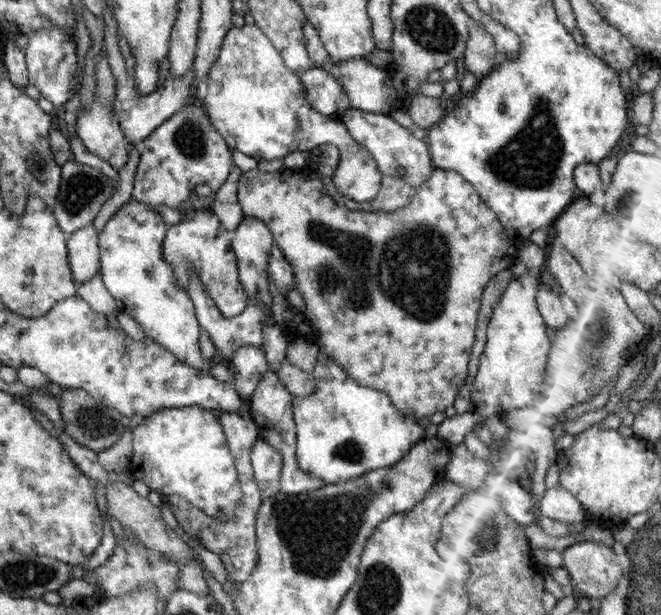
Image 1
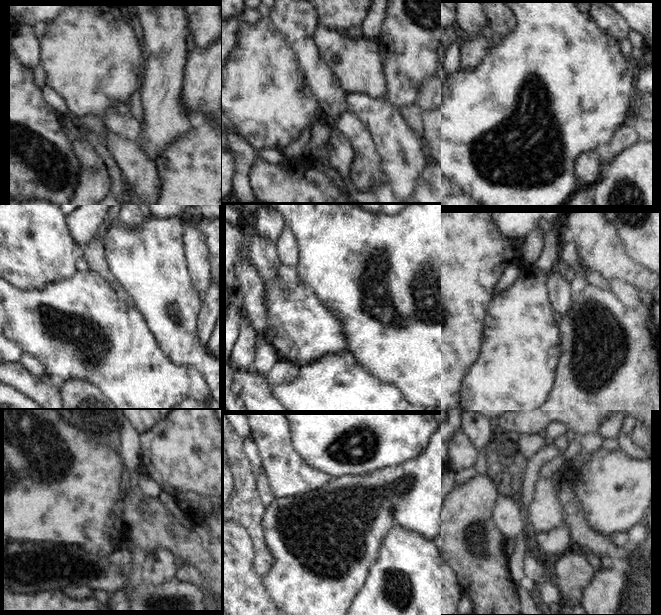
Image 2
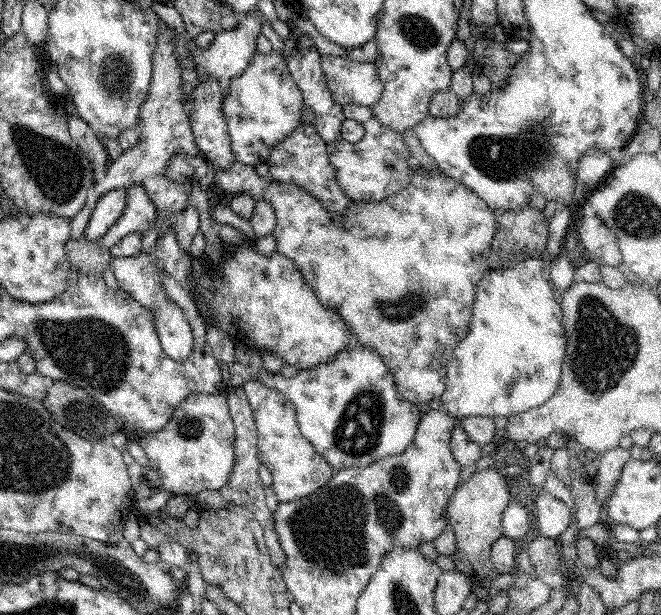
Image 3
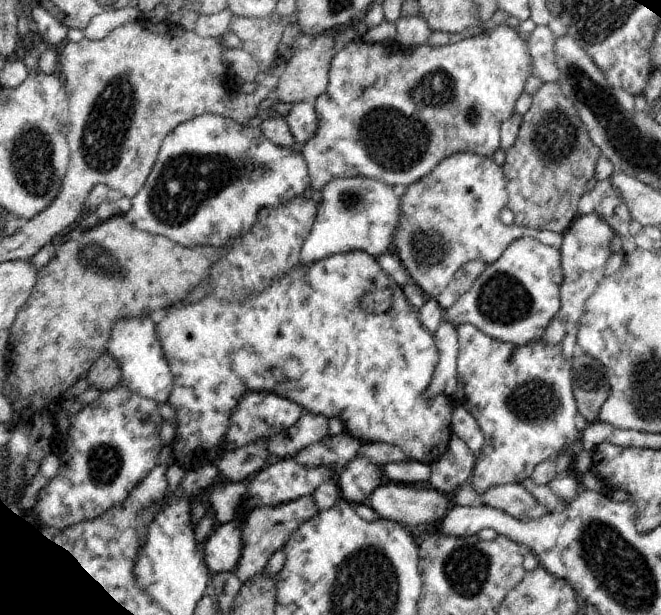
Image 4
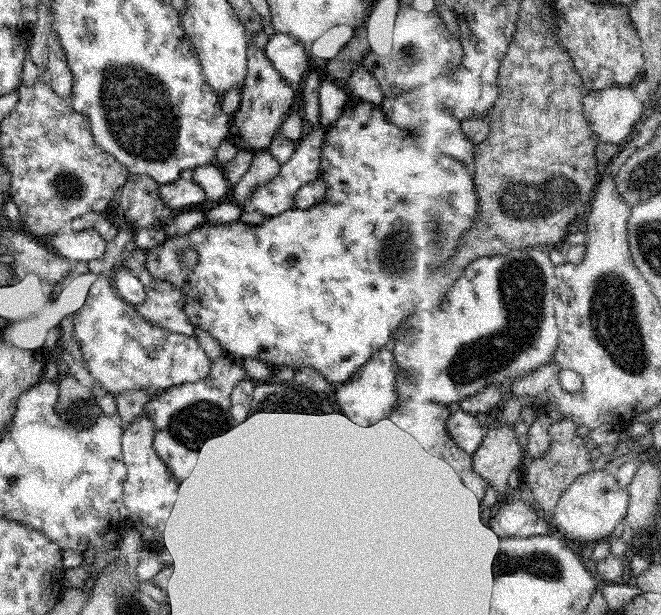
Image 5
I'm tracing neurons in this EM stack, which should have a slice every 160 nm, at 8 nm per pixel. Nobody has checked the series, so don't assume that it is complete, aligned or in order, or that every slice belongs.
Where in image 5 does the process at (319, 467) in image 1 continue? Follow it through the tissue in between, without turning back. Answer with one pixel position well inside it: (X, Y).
(365, 401)

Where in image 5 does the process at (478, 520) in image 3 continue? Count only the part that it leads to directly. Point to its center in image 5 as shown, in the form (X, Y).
(500, 453)

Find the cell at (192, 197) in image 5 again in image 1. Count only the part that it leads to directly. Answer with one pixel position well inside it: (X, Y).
(83, 246)

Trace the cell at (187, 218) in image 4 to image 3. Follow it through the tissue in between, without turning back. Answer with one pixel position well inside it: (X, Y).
(511, 363)

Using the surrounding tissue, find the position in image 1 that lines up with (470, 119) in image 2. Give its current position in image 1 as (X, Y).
(479, 130)

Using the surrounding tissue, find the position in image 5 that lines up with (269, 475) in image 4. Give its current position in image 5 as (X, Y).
(280, 144)

